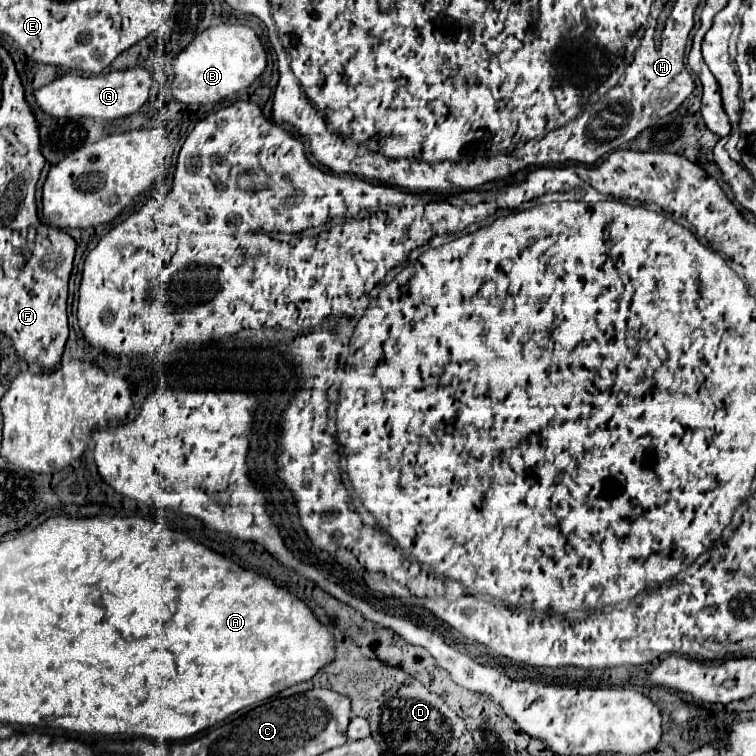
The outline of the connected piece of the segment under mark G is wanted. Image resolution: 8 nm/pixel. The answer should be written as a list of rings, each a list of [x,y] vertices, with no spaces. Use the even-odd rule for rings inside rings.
[[[143,67],[127,71],[109,71],[105,75],[81,77],[65,75],[35,91],[35,101],[49,117],[95,117],[95,119],[119,119],[137,113],[149,97],[151,73]]]

